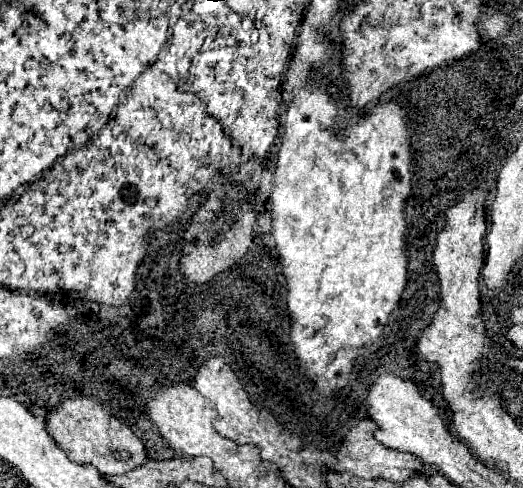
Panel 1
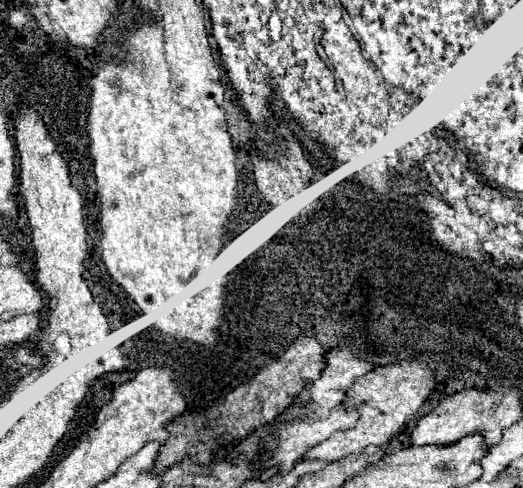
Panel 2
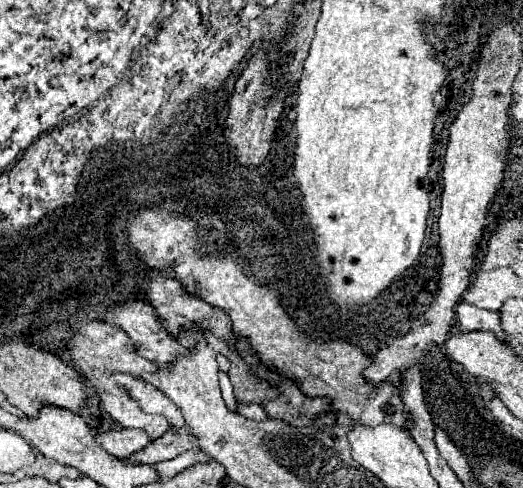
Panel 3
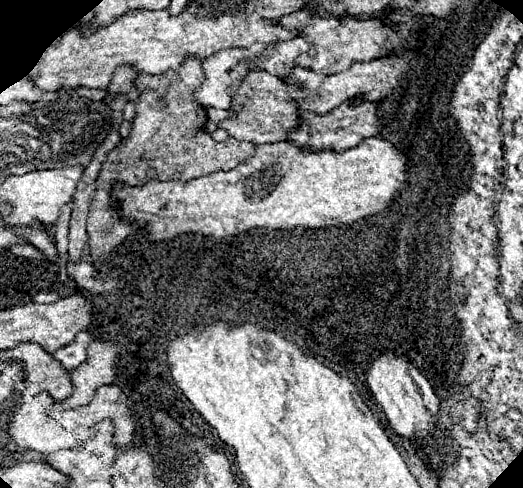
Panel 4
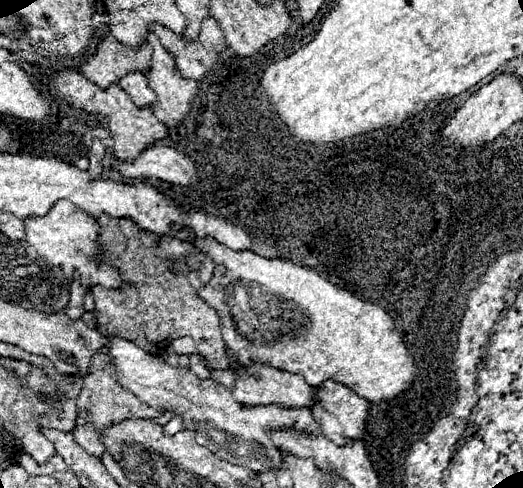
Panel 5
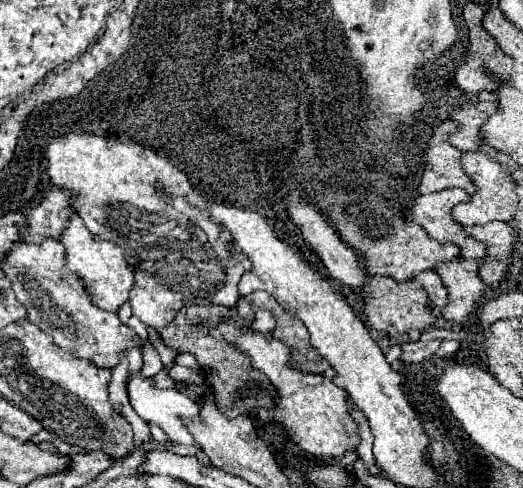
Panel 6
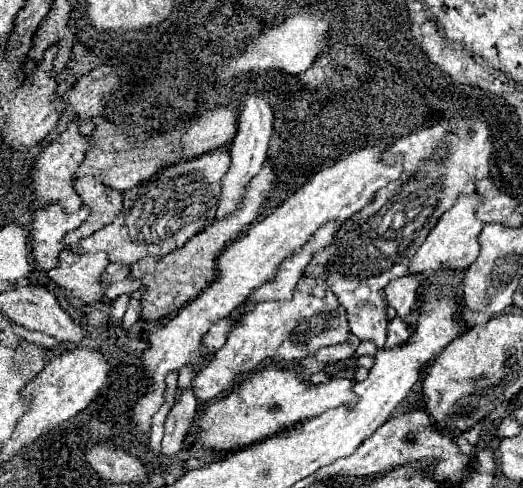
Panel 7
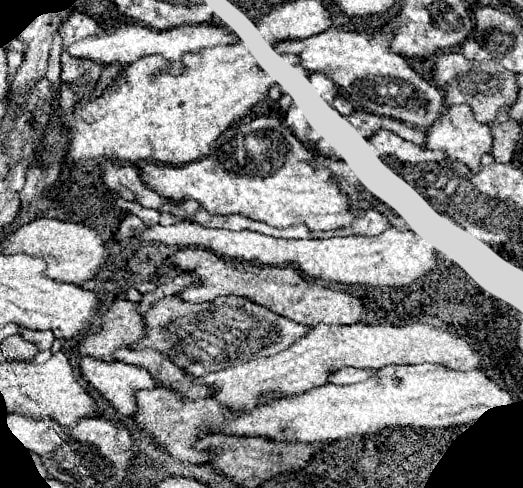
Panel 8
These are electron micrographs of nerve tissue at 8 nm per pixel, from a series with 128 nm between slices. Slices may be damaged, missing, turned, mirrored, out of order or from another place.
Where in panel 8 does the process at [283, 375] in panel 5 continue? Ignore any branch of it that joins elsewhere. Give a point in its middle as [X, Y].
[457, 133]

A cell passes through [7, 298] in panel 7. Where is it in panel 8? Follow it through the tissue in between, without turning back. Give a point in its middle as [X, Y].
[44, 339]

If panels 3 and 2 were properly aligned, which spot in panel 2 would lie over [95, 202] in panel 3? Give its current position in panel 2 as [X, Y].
[433, 209]

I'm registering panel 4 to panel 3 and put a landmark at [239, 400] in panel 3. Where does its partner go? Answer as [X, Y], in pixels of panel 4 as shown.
[162, 122]

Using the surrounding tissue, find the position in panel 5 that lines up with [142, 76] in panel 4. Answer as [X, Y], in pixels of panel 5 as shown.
[91, 361]

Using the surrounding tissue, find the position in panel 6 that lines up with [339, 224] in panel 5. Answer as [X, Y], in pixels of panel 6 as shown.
[250, 164]

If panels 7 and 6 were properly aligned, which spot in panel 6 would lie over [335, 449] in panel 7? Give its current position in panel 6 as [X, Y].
[187, 449]

